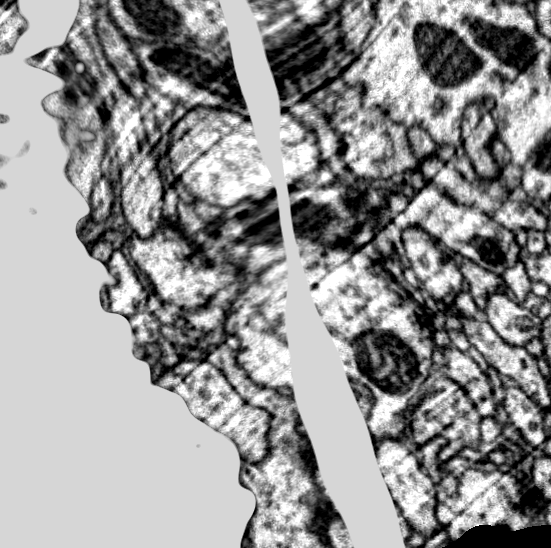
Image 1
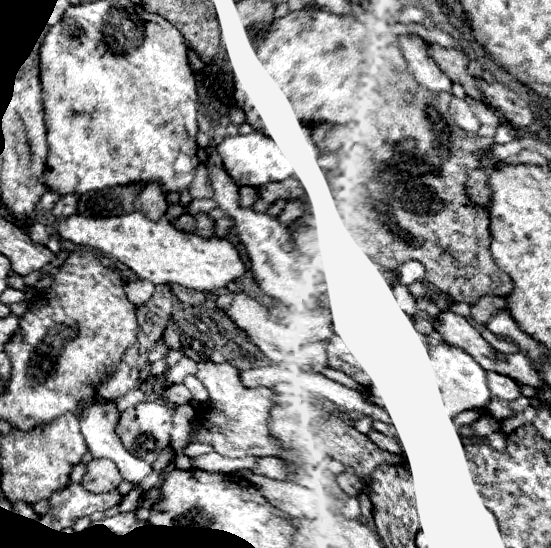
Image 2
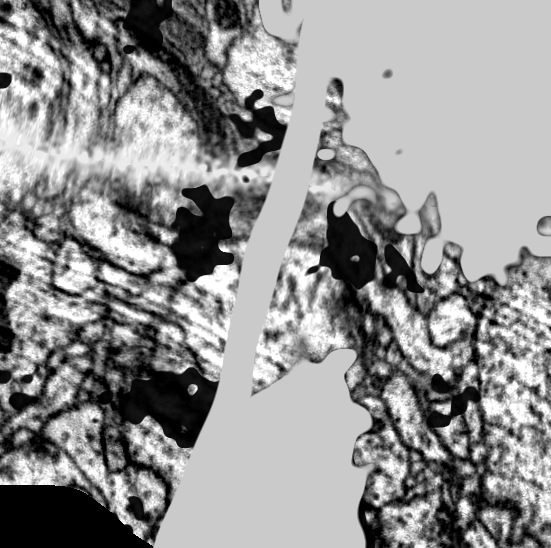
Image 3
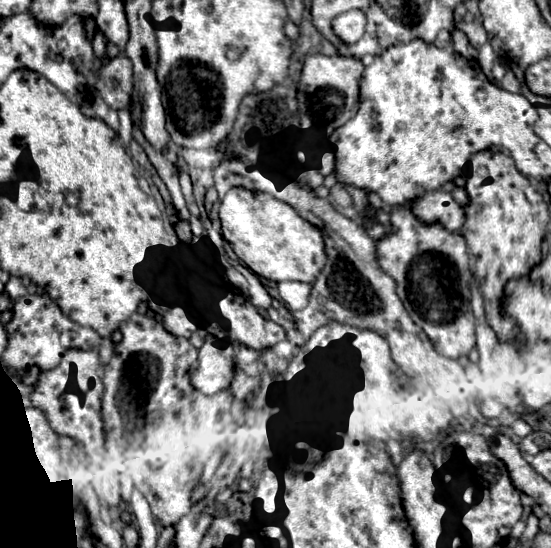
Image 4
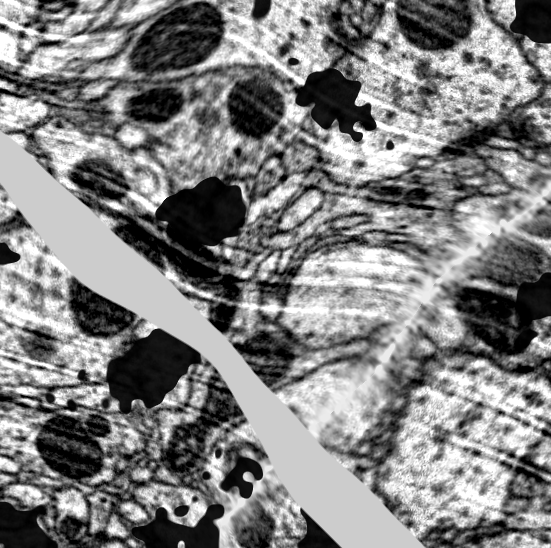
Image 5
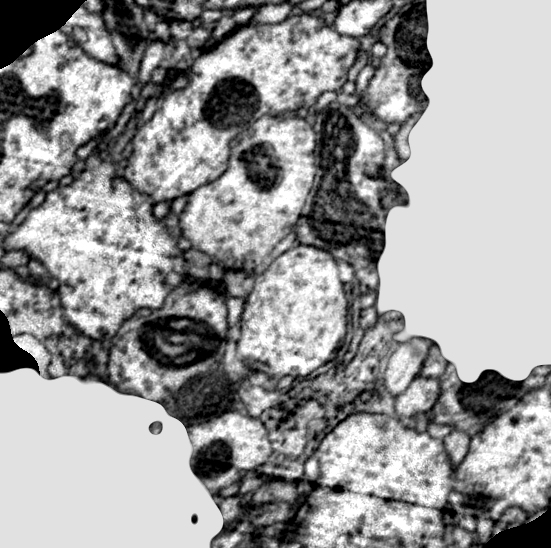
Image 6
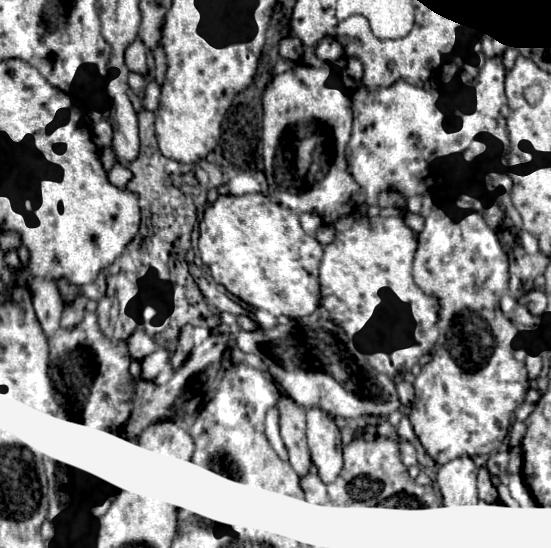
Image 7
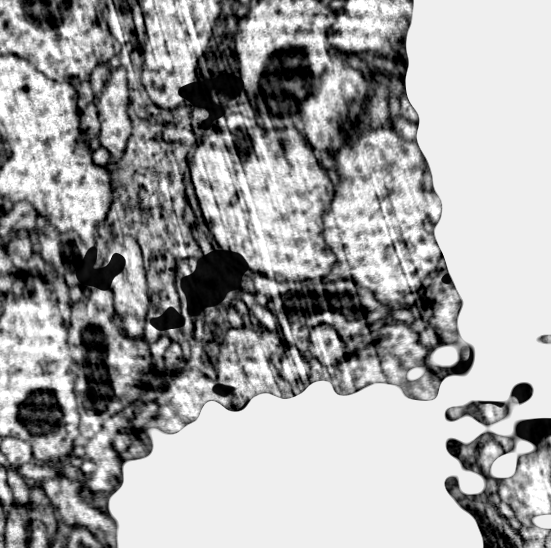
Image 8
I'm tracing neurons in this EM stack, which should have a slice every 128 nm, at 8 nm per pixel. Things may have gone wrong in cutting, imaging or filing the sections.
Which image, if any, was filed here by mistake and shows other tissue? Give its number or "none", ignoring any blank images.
2

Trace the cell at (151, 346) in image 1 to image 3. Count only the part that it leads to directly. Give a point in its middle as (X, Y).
(92, 333)

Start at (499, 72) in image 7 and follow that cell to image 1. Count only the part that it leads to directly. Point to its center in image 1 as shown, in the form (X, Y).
(481, 43)

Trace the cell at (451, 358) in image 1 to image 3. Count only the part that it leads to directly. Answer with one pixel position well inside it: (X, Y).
(404, 406)

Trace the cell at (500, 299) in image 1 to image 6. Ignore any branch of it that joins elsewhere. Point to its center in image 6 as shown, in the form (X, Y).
(354, 19)

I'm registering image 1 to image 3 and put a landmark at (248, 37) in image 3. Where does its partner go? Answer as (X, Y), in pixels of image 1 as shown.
(375, 27)

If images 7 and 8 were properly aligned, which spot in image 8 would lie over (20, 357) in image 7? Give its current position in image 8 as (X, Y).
(41, 327)

